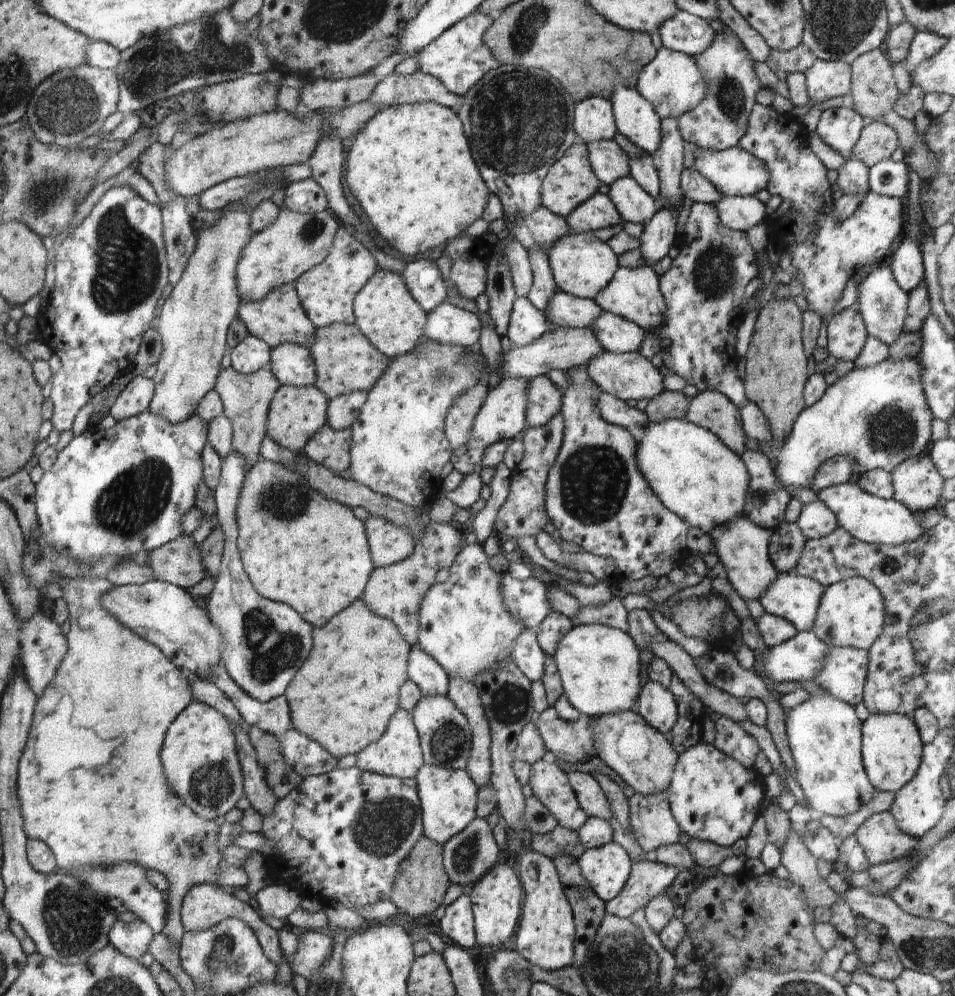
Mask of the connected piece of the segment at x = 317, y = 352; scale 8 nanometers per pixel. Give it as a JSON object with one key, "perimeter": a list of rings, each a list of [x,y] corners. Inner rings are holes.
{"perimeter":[[[334,323],[327,327],[317,328],[315,343],[311,344],[310,351],[315,359],[318,373],[315,386],[332,399],[354,391],[367,394],[391,363],[391,359],[367,339],[367,335],[356,323]]]}

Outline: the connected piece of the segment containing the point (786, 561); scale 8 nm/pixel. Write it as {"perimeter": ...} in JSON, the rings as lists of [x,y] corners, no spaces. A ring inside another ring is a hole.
{"perimeter":[[[784,521],[778,528],[773,529],[769,557],[780,574],[795,572],[806,541],[797,523]]]}

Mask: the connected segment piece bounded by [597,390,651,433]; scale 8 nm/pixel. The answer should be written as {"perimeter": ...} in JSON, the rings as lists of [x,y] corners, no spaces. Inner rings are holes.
{"perimeter":[[[602,390],[597,404],[604,420],[620,425],[630,432],[637,433],[651,423],[646,412],[637,407],[630,408],[622,399]]]}

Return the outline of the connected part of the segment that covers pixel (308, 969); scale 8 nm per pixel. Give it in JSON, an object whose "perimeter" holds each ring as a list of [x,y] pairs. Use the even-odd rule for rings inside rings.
{"perimeter":[[[313,930],[299,936],[298,947],[291,961],[291,968],[306,980],[319,969],[329,955],[332,943],[330,936],[323,931]]]}

